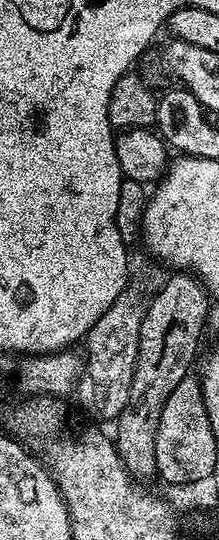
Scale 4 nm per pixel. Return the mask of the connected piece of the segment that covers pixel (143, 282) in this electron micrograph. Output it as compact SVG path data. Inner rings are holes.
M145 259L129 269L124 290L84 337L86 352L76 397L92 415L103 416L110 422L117 421L124 406L128 406L128 394L132 394L132 374L136 370L136 354L140 346L140 322L144 322L148 306L156 294L160 294L168 279L167 269L161 263Z

